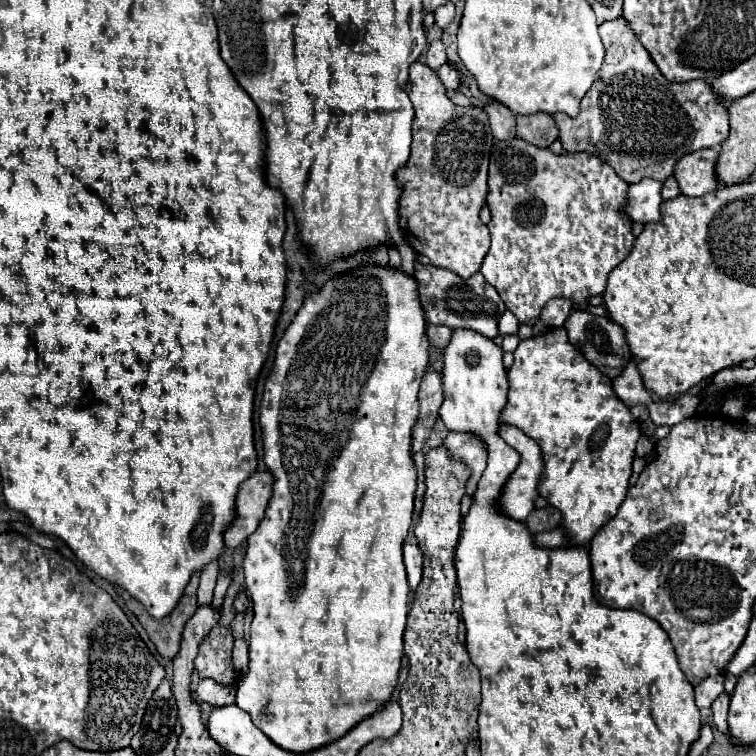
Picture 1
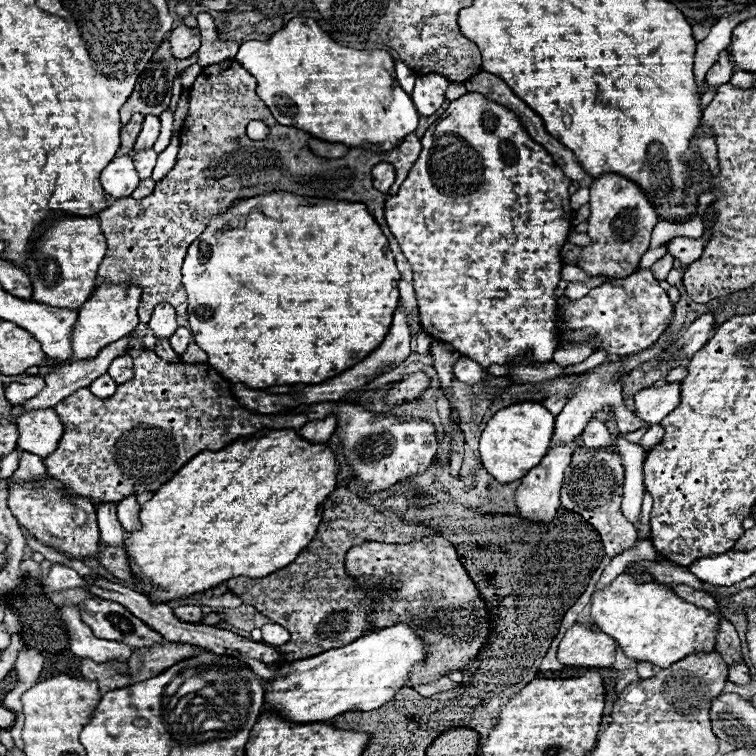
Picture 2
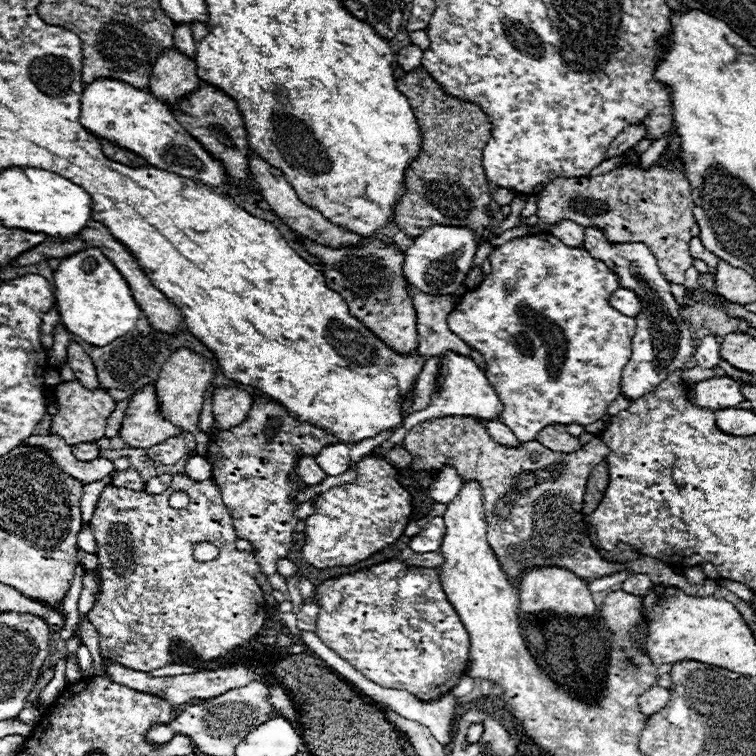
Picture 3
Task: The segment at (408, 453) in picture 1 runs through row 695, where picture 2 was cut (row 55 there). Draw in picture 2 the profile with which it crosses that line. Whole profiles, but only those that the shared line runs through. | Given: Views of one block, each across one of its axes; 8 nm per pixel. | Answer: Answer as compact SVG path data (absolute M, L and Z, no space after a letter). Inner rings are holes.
M304 16L292 18L292 20L290 20L288 24L284 24L278 32L274 32L274 34L264 42L264 46L252 46L252 40L240 44L240 52L236 54L236 60L258 80L256 92L258 92L258 96L264 100L264 104L270 108L270 112L272 112L272 116L278 120L278 124L300 128L300 130L304 130L304 132L310 132L314 138L326 140L326 142L340 142L340 144L346 144L346 146L354 146L354 144L380 144L380 150L390 150L390 148L394 148L394 144L398 144L398 140L402 140L402 136L414 132L416 126L418 126L420 114L416 112L410 96L408 96L408 94L400 88L400 84L396 82L394 58L392 58L386 50L354 50L354 48L340 46L340 44L334 42L334 40L316 24L316 20L312 20L312 18L304 18Z

